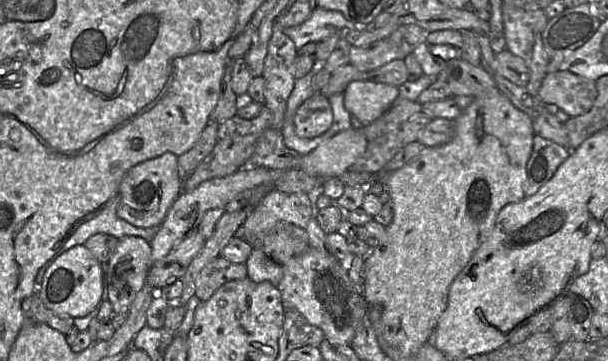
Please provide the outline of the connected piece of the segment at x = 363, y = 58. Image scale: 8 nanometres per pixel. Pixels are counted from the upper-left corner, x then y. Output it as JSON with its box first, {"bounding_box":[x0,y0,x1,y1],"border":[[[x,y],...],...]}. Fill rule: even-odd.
{"bounding_box":[348,37,412,72],"border":[[[388,37],[368,46],[348,48],[349,63],[360,71],[368,72],[394,59],[404,59],[412,48],[404,39],[392,42]]]}

